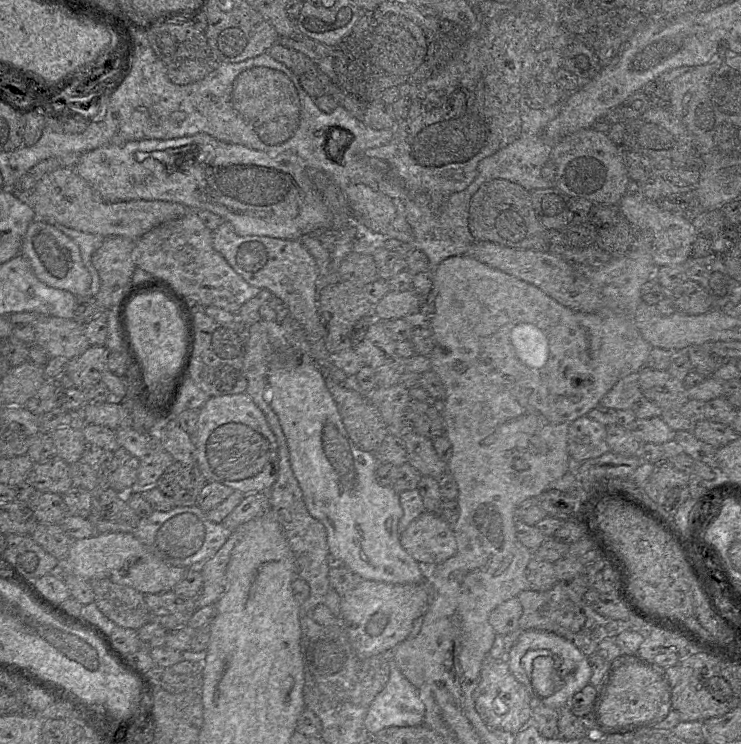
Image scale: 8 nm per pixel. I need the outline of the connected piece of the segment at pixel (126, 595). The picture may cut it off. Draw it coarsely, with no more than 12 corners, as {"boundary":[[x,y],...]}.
{"boundary":[[108,579],[90,581],[94,603],[117,627],[149,622],[145,596]]}

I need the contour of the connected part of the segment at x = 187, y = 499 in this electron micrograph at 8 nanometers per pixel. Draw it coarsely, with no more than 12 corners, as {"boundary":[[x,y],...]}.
{"boundary":[[174,461],[156,486],[175,506],[198,505],[208,483],[197,464]]}

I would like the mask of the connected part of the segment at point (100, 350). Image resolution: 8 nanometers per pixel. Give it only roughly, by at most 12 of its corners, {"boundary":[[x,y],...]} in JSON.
{"boundary":[[89,346],[66,375],[81,390],[102,381],[109,351]]}

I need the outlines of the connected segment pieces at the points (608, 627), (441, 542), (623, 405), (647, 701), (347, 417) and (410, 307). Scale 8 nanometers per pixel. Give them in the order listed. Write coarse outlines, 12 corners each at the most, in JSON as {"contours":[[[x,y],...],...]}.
{"contours":[[[558,582],[526,589],[519,630],[571,641],[586,656],[625,625]],[[423,513],[400,542],[426,569],[457,552],[452,526]],[[639,372],[620,379],[599,405],[632,409],[641,397]],[[646,666],[615,671],[598,713],[605,726],[654,719],[667,681]],[[326,378],[344,427],[376,453],[404,434],[403,384],[368,394]],[[414,290],[389,292],[374,307],[386,322],[420,313]]]}

